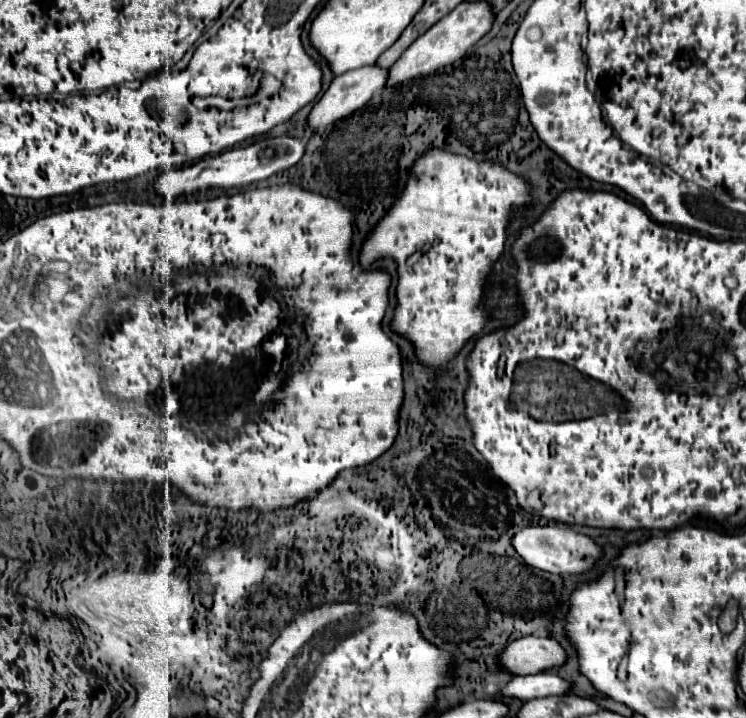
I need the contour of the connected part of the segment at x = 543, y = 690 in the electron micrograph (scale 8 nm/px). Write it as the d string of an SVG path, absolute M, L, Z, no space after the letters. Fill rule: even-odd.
M540 672L532 676L516 676L504 688L500 688L500 698L516 698L516 700L532 700L542 696L560 696L568 692L568 682L558 674Z

